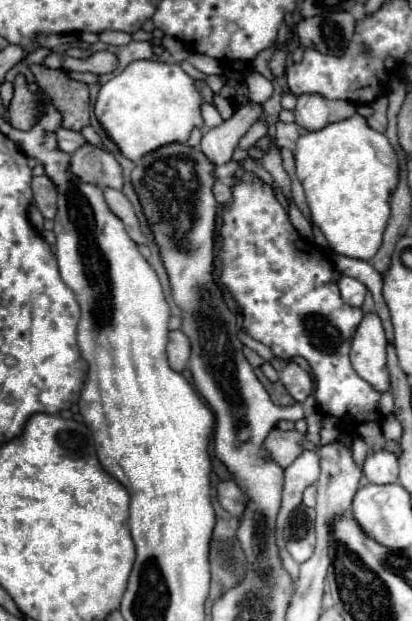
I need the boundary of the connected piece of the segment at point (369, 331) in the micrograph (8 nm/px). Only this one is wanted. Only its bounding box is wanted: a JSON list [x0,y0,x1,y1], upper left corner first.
[351,314,391,392]

